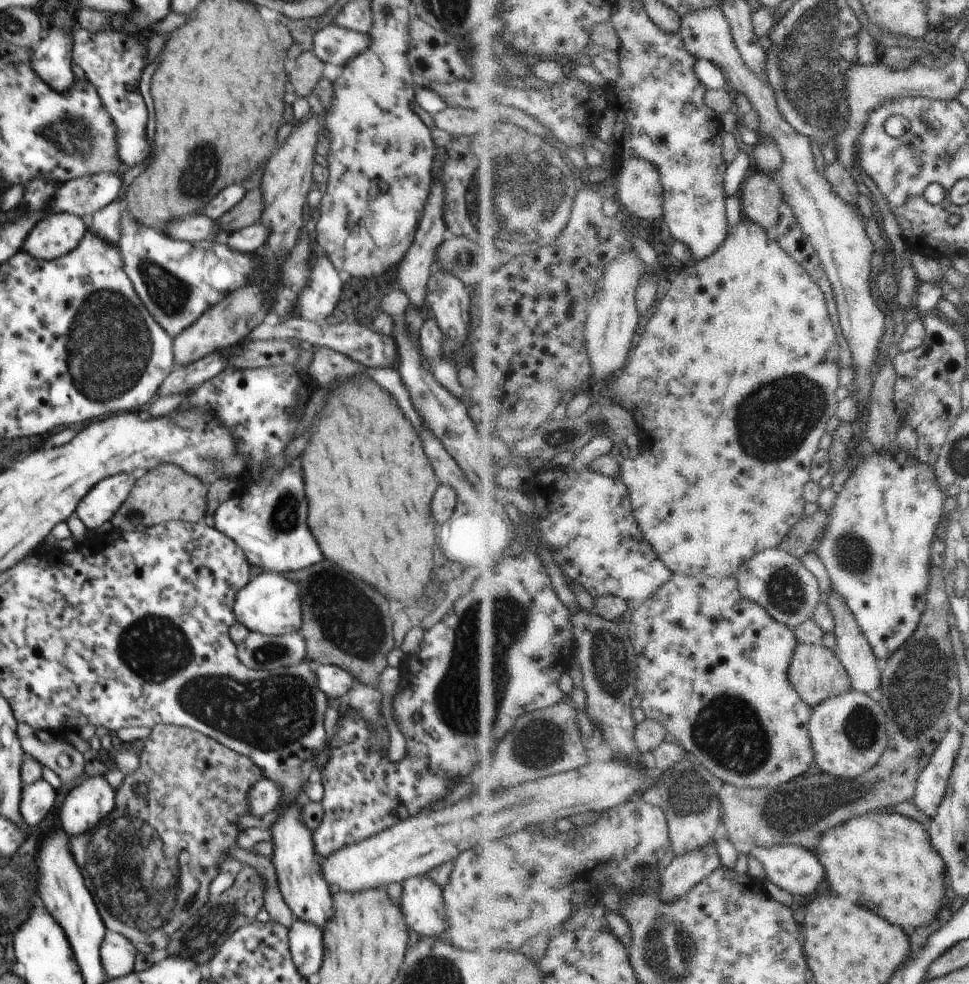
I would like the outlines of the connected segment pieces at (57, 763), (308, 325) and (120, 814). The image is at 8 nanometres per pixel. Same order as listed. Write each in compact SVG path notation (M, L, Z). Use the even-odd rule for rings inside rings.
M17 724L17 735L19 736L21 747L26 754L31 754L40 764L48 766L54 770L64 784L70 784L84 773L90 771L88 759L81 752L78 752L68 741L58 740L53 743L43 743L36 735L31 724Z
M355 316L338 322L337 324L310 322L306 319L296 317L288 318L284 322L278 323L276 326L271 326L268 323L259 324L246 339L258 340L301 340L308 342L308 345L314 346L315 349L321 346L327 346L342 352L344 356L348 356L354 362L360 362L368 368L383 369L396 368L396 364L400 364L401 357L398 354L398 347L395 338L391 335L378 333L370 325L360 324Z
M157 723L152 727L151 734L146 740L143 751L139 754L139 769L135 773L126 775L121 787L115 791L116 806L111 814L100 821L91 832L71 837L71 851L75 861L78 862L80 872L84 877L84 884L95 898L96 908L99 910L100 918L108 931L114 931L125 936L135 946L138 953L152 954L167 950L170 937L188 920L193 917L206 904L209 899L209 886L212 880L219 874L219 866L227 856L230 847L238 846L236 836L240 830L236 829L235 822L238 816L248 815L249 800L248 793L251 786L263 777L263 772L252 762L250 757L224 746L221 742L188 727L176 725L163 725ZM145 784L147 793L137 795L135 788Z

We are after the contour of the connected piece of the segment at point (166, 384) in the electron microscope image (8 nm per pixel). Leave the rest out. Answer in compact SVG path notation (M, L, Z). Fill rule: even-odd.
M214 352L190 364L178 365L160 385L157 397L194 389L220 374L227 366L227 359L221 352Z

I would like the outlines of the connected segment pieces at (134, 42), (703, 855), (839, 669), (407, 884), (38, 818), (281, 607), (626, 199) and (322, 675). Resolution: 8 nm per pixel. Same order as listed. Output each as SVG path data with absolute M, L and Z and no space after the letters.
M78 22L71 23L73 34L73 60L84 71L86 80L90 81L99 92L104 106L111 114L117 128L117 149L125 166L140 166L150 156L150 144L146 136L148 110L142 100L139 84L140 76L146 64L147 34L143 37L128 37L123 31L105 33L90 32L83 29Z
M716 841L674 858L667 868L656 896L662 901L675 901L722 866L722 854Z
M799 643L795 660L791 666L791 681L802 698L814 708L819 707L829 698L844 696L854 691L853 678L844 666L838 653L823 643Z
M428 875L407 878L402 885L399 907L407 928L424 937L441 935L447 923L441 886Z
M44 779L31 785L23 785L19 809L29 826L38 826L49 814L56 802L58 791Z
M263 572L237 592L233 613L236 622L245 626L249 632L278 637L299 631L303 621L299 586L281 574Z
M646 159L625 162L618 184L625 209L649 221L665 216L665 188L659 168Z
M334 665L316 666L315 673L320 690L332 701L345 699L347 692L356 682L351 672Z

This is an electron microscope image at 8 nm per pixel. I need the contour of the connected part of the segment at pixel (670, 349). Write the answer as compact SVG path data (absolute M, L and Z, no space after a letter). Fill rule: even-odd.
M743 218L742 222L731 229L731 234L727 241L712 255L705 258L702 262L694 262L691 265L686 265L677 277L672 279L669 289L665 290L661 296L658 307L649 316L648 320L644 322L644 330L641 332L641 337L637 341L633 351L629 366L609 385L610 391L608 394L612 396L615 402L622 404L637 418L641 426L640 438L641 449L638 458L628 457L622 464L621 477L624 482L627 482L628 488L631 490L633 505L635 506L635 513L641 529L644 531L646 538L655 546L660 558L664 559L669 567L676 573L682 573L686 576L699 574L707 577L730 578L738 574L742 564L751 561L757 554L760 554L768 549L780 547L786 540L786 537L804 520L806 517L806 506L808 506L808 499L805 497L808 483L812 481L811 472L813 461L816 454L820 450L820 442L826 434L826 428L830 424L830 420L836 416L838 412L839 398L837 393L840 386L840 374L842 374L841 365L841 346L843 339L841 332L836 330L835 322L832 320L830 306L827 301L827 294L821 289L819 283L814 282L811 274L806 270L806 267L798 262L784 247L776 240L775 234L770 234L762 225L750 222Z

